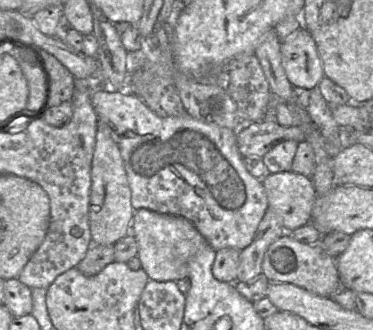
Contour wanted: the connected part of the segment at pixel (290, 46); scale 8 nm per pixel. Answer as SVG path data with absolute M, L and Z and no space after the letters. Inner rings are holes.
M306 28L281 42L280 51L283 68L293 87L311 90L325 77L316 42Z

